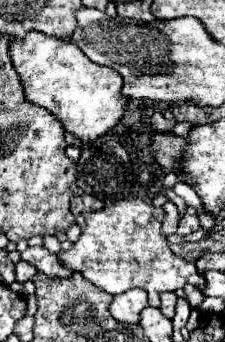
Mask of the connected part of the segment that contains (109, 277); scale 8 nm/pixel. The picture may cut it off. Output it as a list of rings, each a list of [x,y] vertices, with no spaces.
[[[119,200],[103,210],[85,212],[83,216],[85,216],[85,228],[81,232],[81,238],[67,252],[61,252],[59,260],[63,262],[63,266],[71,268],[73,272],[81,272],[85,280],[93,282],[95,286],[103,288],[105,292],[117,296],[117,294],[123,294],[125,290],[131,290],[131,288],[143,288],[149,294],[149,306],[159,306],[161,292],[179,290],[185,284],[193,284],[193,286],[205,284],[203,276],[197,272],[193,262],[179,258],[169,250],[169,242],[161,234],[161,224],[165,218],[163,208],[155,208],[143,200]]]

